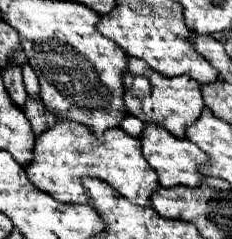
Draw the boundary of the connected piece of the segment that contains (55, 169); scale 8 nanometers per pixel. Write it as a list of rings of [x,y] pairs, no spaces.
[[[67,119],[57,121],[53,129],[41,133],[35,139],[33,153],[33,163],[25,167],[29,181],[61,203],[87,205],[87,195],[81,185],[83,177],[97,177],[109,183],[125,199],[141,207],[151,207],[151,195],[161,187],[157,173],[149,167],[141,153],[141,141],[127,135],[119,127],[105,131],[103,139],[99,141],[87,127],[69,123]]]

